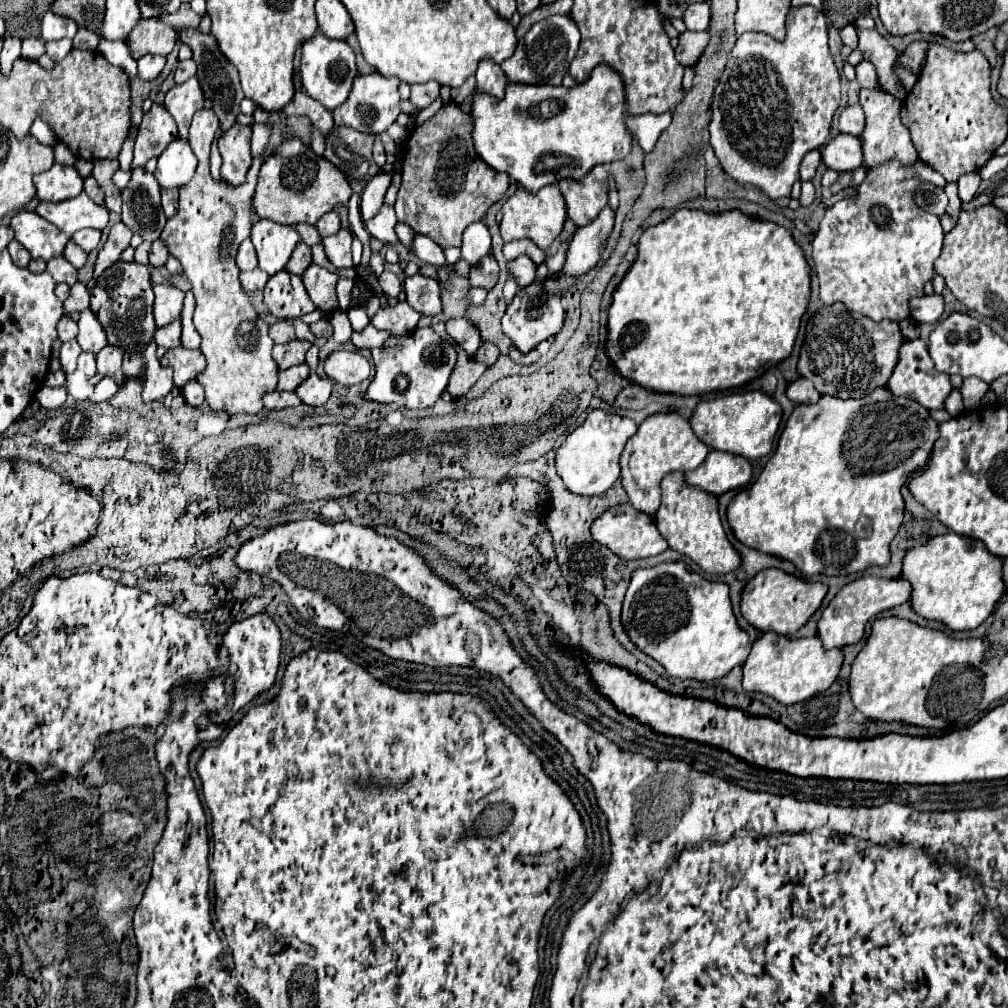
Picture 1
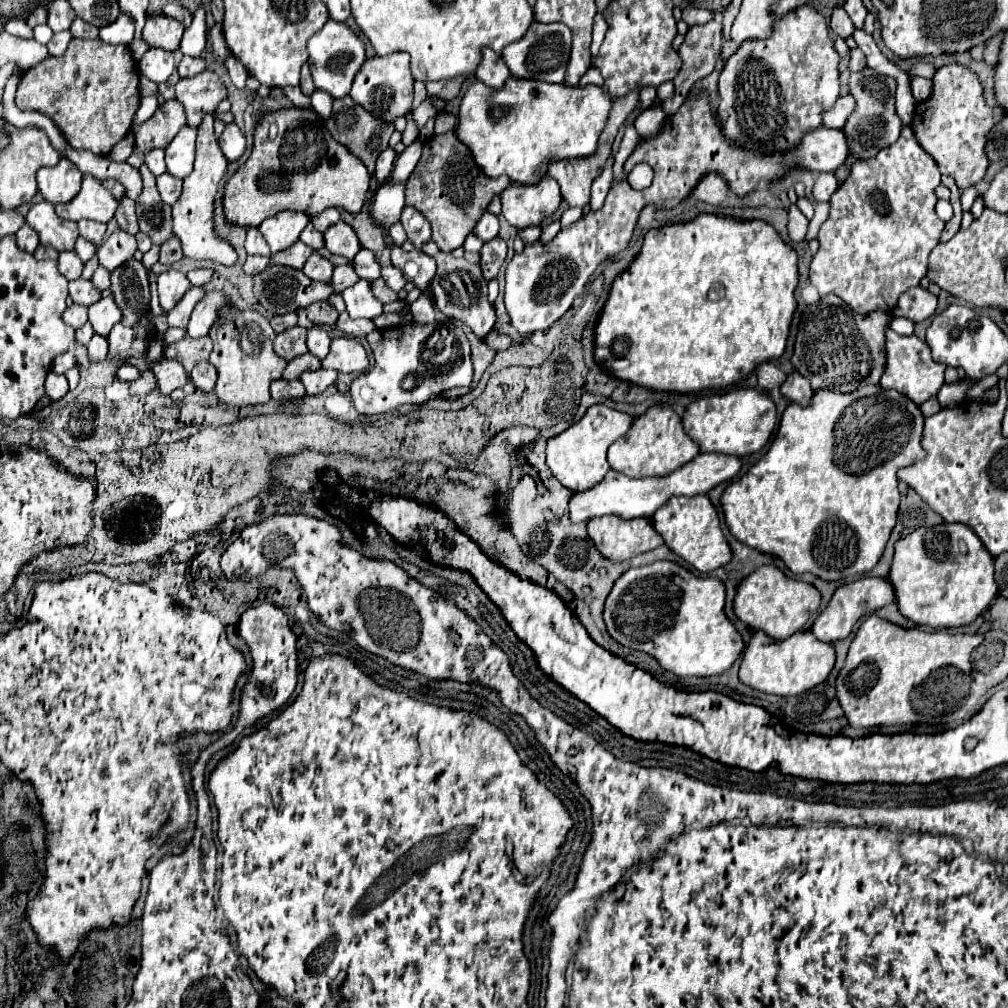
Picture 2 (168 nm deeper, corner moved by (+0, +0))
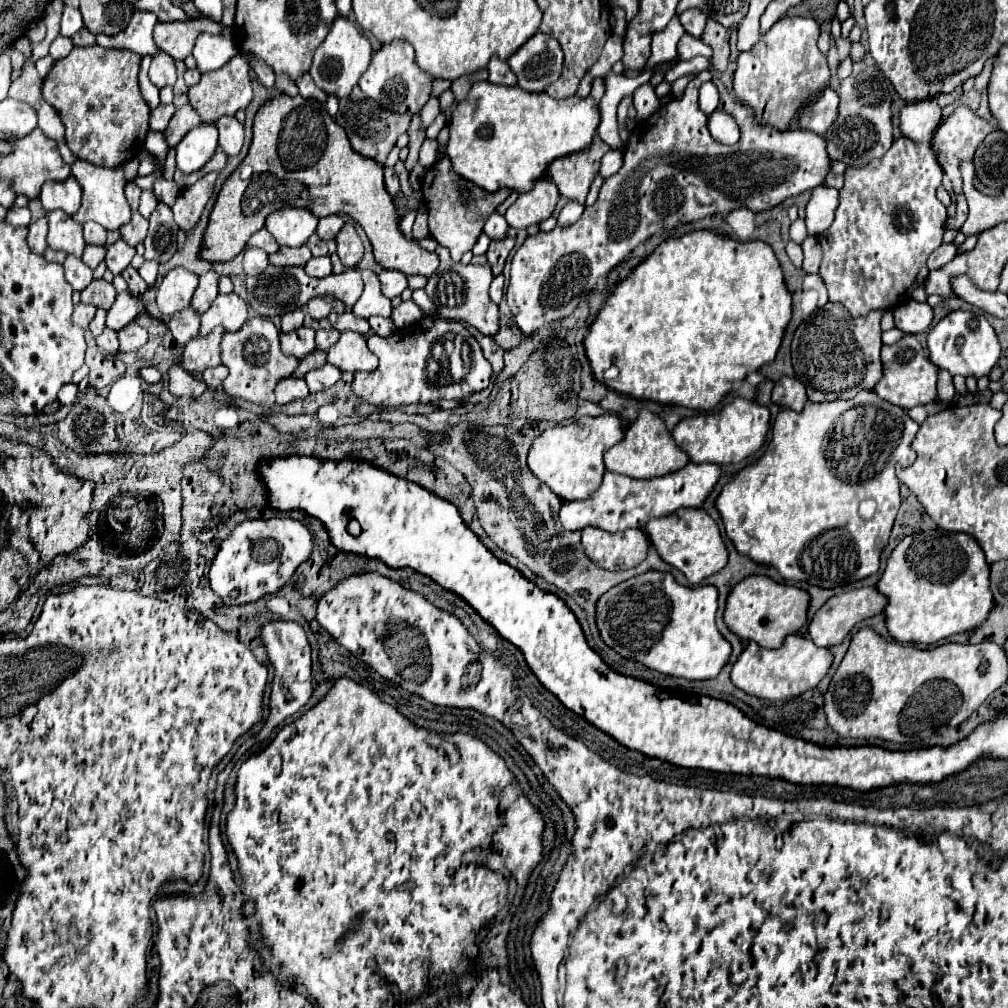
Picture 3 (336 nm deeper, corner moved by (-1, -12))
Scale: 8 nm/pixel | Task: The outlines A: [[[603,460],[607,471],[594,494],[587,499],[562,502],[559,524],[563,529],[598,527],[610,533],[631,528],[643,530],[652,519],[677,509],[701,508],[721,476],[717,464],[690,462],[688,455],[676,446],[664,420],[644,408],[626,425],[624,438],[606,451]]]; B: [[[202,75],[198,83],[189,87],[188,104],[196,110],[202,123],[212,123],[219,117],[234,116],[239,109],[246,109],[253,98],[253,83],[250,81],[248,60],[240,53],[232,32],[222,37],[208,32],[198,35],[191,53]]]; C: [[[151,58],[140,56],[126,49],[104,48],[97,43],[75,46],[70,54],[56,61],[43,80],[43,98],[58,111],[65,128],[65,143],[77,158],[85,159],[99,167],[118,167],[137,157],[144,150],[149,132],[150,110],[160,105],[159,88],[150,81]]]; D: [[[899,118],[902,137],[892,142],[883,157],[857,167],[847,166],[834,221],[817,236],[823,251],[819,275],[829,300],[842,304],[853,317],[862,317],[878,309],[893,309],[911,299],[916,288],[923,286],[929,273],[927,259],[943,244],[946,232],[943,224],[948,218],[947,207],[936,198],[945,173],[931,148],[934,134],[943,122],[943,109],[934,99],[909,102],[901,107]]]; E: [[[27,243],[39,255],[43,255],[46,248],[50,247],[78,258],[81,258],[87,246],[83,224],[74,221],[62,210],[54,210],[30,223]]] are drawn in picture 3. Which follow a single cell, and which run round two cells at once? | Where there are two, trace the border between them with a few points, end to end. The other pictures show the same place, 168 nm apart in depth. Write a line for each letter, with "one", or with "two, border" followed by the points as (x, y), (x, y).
A: two, border (689, 462), (672, 472), (649, 478), (635, 478), (607, 470)
B: two, border (239, 53), (220, 68), (202, 73)
C: two, border (143, 56), (138, 69), (138, 87), (141, 96), (150, 109)
D: two, border (902, 136), (911, 138), (915, 142), (925, 142), (930, 146)
E: two, border (47, 215), (48, 230), (46, 244), (48, 246)

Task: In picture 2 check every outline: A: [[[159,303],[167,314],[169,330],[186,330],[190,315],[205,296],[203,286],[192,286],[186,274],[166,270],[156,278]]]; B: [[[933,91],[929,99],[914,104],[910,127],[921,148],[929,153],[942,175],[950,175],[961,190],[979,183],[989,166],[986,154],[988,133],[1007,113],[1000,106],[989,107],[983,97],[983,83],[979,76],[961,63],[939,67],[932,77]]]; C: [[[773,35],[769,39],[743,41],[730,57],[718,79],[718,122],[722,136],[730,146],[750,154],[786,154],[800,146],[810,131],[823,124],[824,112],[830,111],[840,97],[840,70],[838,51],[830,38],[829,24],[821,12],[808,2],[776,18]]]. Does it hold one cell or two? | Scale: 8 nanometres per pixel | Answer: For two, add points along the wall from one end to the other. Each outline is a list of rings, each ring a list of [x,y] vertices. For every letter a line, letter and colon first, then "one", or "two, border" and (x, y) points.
A: two, border (191, 285), (182, 295), (180, 301), (166, 313)
B: one
C: one

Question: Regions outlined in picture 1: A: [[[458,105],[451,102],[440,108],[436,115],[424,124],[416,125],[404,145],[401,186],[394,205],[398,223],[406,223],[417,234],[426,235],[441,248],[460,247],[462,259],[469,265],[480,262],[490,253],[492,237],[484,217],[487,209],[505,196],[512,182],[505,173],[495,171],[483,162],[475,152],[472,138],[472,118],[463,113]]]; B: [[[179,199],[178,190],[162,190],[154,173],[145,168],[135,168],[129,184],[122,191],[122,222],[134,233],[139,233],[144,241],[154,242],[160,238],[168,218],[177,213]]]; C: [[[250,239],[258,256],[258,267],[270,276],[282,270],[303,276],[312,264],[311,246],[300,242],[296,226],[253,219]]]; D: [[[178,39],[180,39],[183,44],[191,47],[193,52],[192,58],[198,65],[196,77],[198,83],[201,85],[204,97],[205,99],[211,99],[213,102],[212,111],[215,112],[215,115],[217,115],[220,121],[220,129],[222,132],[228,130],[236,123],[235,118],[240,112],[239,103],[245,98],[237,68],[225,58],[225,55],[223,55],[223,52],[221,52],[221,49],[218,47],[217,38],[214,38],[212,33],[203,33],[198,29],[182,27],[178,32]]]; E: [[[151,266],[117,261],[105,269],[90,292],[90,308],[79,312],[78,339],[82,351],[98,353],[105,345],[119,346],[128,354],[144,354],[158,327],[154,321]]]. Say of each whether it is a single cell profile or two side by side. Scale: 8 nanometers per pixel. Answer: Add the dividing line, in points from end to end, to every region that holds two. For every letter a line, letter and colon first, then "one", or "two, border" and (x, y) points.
A: two, border (483, 220), (476, 220), (462, 233), (460, 246)
B: two, border (162, 190), (159, 193), (161, 210), (168, 217)
C: two, border (300, 242), (290, 254), (288, 261), (283, 267), (284, 269)
D: one
E: two, border (91, 308), (105, 331), (107, 344)

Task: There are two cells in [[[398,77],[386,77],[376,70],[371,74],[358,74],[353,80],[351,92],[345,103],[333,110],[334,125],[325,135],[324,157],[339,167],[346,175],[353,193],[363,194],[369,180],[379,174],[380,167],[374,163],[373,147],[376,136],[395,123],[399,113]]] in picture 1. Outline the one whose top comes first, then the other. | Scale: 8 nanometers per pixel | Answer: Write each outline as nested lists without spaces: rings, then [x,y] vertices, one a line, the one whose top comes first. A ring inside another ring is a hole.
[[[376,70],[371,74],[358,74],[353,80],[351,92],[345,103],[333,110],[334,124],[337,126],[353,127],[353,130],[361,131],[365,134],[379,136],[391,124],[395,123],[399,113],[402,113],[399,105],[398,77],[386,77]]]
[[[336,124],[325,135],[324,157],[341,169],[357,195],[363,194],[369,180],[380,172],[373,157],[375,139],[373,134]]]

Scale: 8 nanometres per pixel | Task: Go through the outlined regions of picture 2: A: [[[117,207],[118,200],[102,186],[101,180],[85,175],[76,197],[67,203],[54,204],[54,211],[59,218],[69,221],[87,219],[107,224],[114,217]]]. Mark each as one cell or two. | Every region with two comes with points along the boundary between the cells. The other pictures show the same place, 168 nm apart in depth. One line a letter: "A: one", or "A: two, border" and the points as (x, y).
A: one

